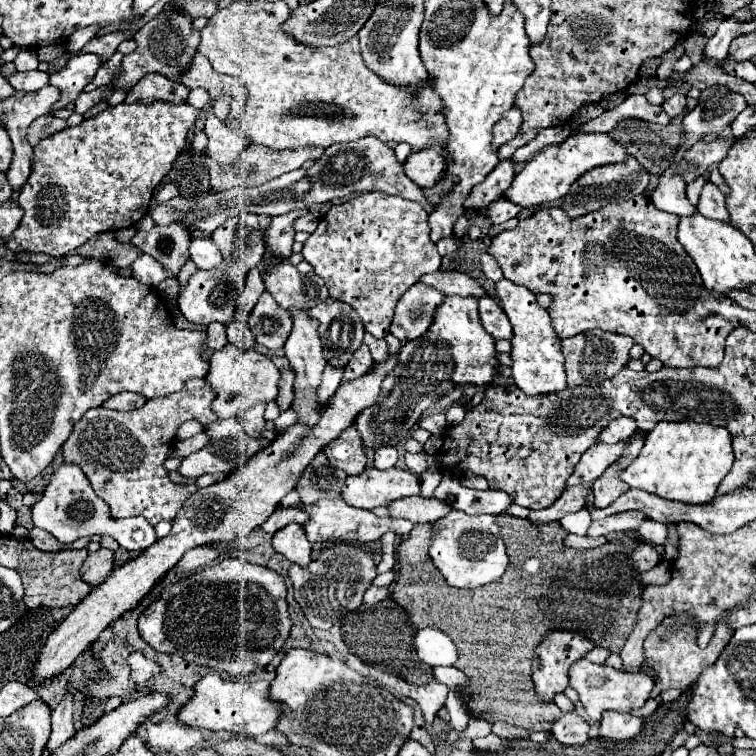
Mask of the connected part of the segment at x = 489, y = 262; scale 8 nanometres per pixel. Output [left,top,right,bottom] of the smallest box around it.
[481,254,503,282]

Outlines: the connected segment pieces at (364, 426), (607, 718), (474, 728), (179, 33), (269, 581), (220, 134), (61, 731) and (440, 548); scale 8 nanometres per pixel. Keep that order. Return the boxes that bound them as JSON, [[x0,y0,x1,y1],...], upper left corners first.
[[355,296,499,448],[601,712,643,740],[461,718,491,738],[113,8,201,88],[137,556,293,676],[205,108,249,168],[47,691,75,752],[429,510,509,588]]

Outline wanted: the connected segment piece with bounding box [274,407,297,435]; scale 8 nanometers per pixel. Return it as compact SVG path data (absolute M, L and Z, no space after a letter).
M290 409L282 412L280 416L274 420L276 435L282 434L287 428L293 426L297 422L297 414Z

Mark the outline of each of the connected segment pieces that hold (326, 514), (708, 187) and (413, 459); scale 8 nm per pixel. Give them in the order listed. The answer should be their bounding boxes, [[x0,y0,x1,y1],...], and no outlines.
[[301,498,413,544],[697,182,729,224],[405,454,427,474]]

